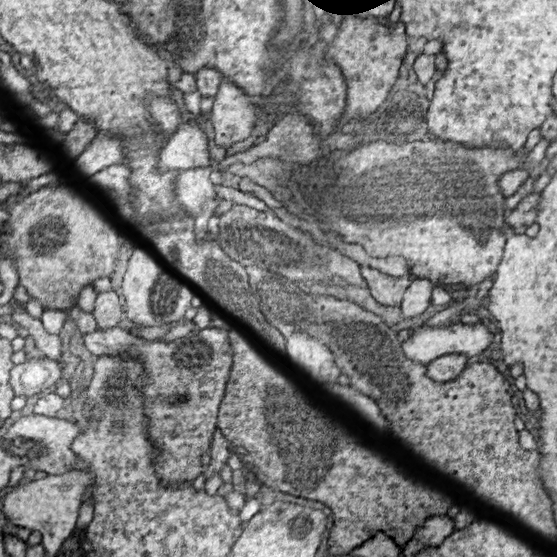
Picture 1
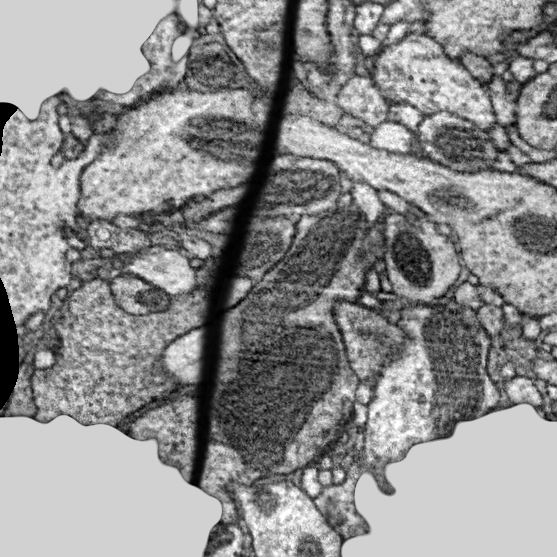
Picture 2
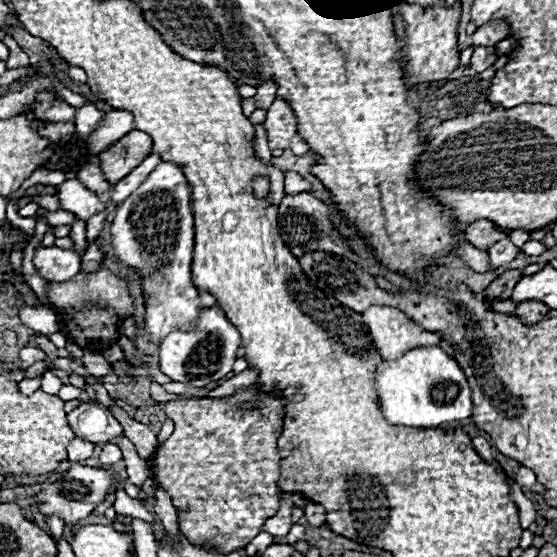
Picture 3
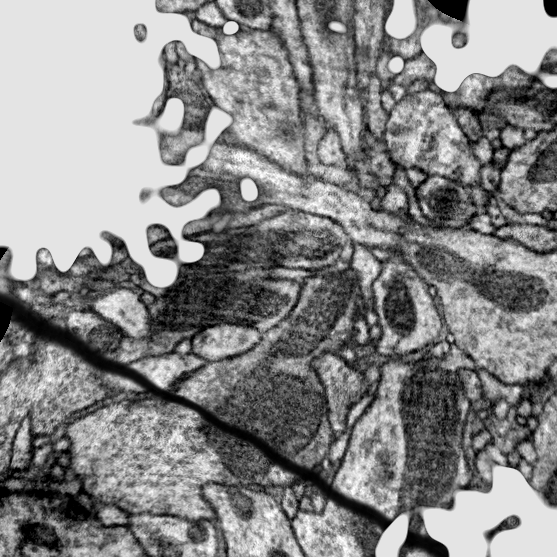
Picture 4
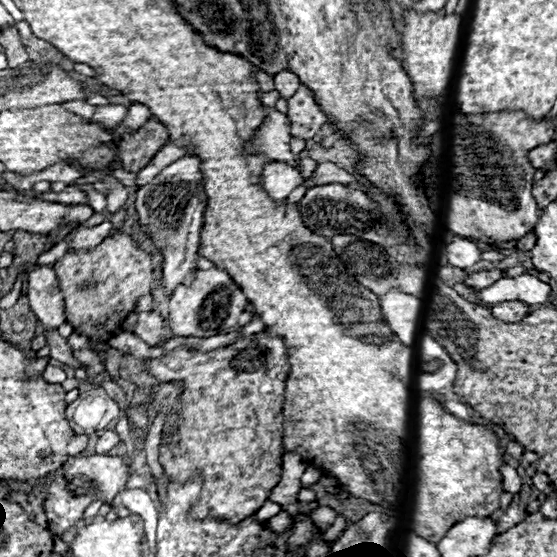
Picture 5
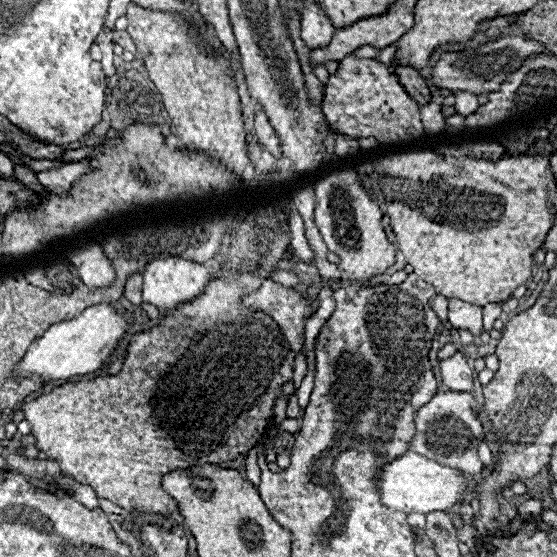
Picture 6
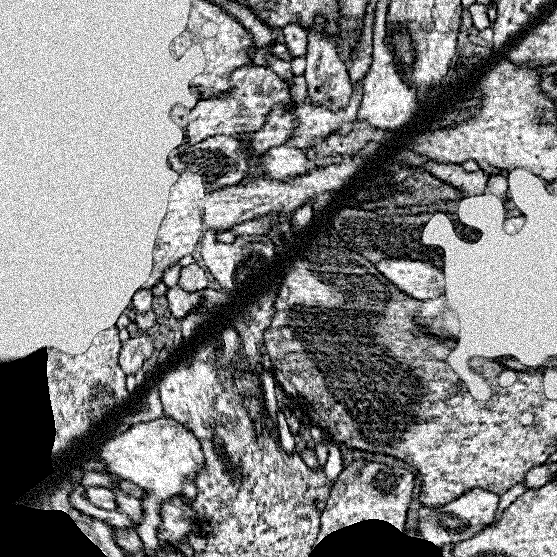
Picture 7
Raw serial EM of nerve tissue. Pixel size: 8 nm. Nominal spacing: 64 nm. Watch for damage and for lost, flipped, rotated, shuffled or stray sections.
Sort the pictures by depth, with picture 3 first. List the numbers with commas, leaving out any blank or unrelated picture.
3, 5, 1, 7, 2, 4, 6

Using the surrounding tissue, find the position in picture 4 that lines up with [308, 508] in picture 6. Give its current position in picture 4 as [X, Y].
[337, 555]

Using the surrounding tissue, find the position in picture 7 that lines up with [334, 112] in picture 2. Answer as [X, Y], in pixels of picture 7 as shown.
[333, 137]

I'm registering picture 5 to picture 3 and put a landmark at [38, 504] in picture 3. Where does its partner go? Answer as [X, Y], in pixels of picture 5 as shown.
[32, 502]

